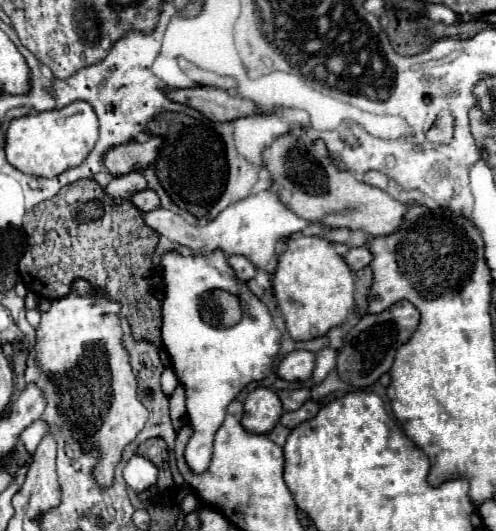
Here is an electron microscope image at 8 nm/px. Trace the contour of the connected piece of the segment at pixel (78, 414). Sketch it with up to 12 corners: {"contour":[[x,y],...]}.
{"contour":[[86,279],[36,327],[38,367],[112,487],[150,415],[122,305]]}

